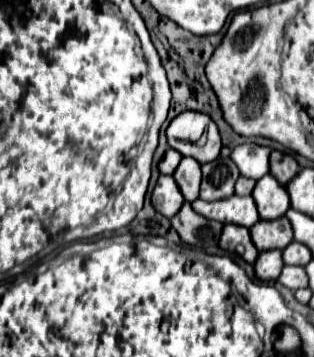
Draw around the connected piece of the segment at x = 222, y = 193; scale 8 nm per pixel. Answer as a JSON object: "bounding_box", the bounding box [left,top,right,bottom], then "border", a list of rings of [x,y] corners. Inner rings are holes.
{"bounding_box":[200,157,240,201],"border":[[[218,157],[212,163],[202,165],[202,189],[200,199],[218,201],[234,195],[234,183],[240,177],[240,171],[232,163],[232,159]]]}

